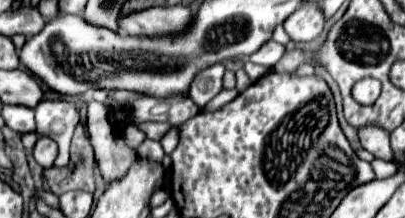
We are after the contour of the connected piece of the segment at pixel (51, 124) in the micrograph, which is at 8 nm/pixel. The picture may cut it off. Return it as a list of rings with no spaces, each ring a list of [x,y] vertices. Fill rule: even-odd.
[[[63,99],[41,101],[35,107],[35,121],[37,121],[37,131],[47,131],[49,137],[59,145],[59,155],[55,159],[55,165],[57,167],[67,165],[69,143],[79,123],[79,111],[69,101]]]

